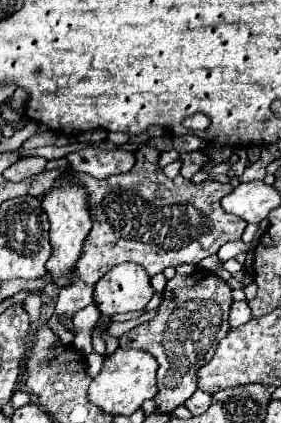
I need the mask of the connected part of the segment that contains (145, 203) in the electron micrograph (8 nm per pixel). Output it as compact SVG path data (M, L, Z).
M138 148L134 170L106 180L96 180L90 174L78 174L74 170L68 172L76 176L76 180L88 190L92 230L76 262L74 280L62 286L54 314L48 320L48 326L62 342L72 344L74 340L74 334L68 330L62 318L72 316L76 310L88 306L92 302L94 282L98 282L98 278L102 278L114 266L122 262L134 262L140 264L152 278L166 266L196 266L206 256L216 254L222 244L242 236L246 222L234 214L224 212L220 206L220 198L232 192L230 182L220 184L204 180L194 184L182 176L170 180L158 168L158 156L160 152L156 148Z

